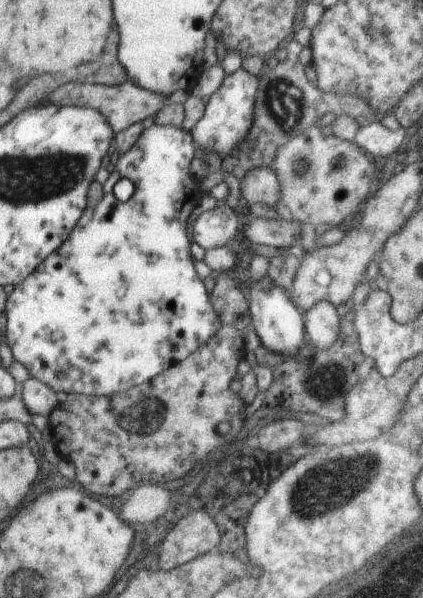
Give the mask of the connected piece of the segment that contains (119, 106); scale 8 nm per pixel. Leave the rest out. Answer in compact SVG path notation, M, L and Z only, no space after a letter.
M69 80L52 91L47 98L52 104L59 106L80 106L93 107L101 111L110 127L117 134L118 132L128 129L134 124L141 123L151 114L158 113L162 109L163 101L167 98L162 94L134 86L132 83L124 83L118 87L111 87L103 84L85 84L78 81Z

